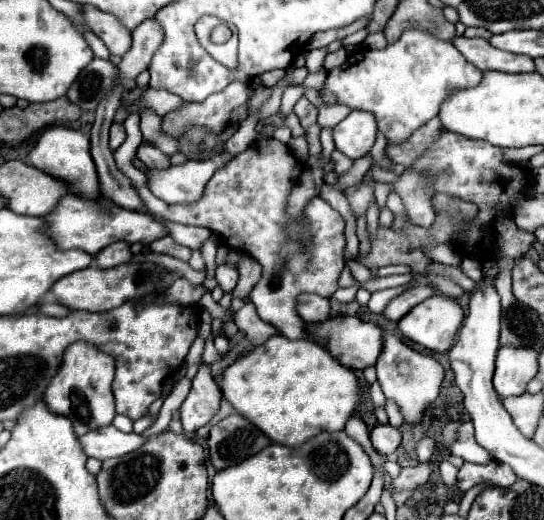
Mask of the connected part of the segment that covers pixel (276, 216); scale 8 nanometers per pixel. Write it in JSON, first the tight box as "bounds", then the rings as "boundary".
{"bounds":[113,115,345,339],"boundary":[[[129,115],[125,119],[125,129],[127,129],[127,139],[123,141],[123,145],[119,149],[113,151],[115,155],[115,163],[119,167],[119,171],[131,179],[137,195],[143,201],[143,207],[149,209],[149,213],[173,221],[173,223],[183,223],[183,225],[197,225],[197,227],[207,227],[211,229],[215,235],[219,235],[231,249],[239,247],[239,251],[251,255],[253,259],[257,259],[263,267],[263,277],[259,279],[259,283],[253,287],[249,299],[255,303],[257,313],[263,321],[271,323],[281,335],[289,337],[289,339],[311,339],[307,329],[305,329],[305,321],[297,315],[297,297],[301,293],[323,293],[323,289],[337,289],[337,277],[343,271],[345,259],[343,259],[343,249],[345,249],[345,221],[339,215],[339,211],[335,211],[325,199],[321,197],[313,197],[307,207],[307,219],[309,219],[309,237],[313,241],[313,249],[307,257],[305,253],[305,245],[299,243],[299,233],[303,231],[303,223],[295,223],[295,225],[287,225],[289,219],[285,215],[285,205],[287,205],[287,197],[291,193],[291,189],[295,187],[303,165],[297,163],[297,159],[287,151],[287,147],[279,141],[257,141],[253,143],[249,149],[245,149],[243,153],[235,155],[229,163],[225,163],[221,169],[215,171],[215,175],[207,181],[203,195],[195,201],[195,203],[187,203],[187,205],[169,205],[163,203],[161,199],[157,199],[155,195],[151,195],[145,187],[145,175],[143,171],[139,171],[137,167],[133,167],[131,159],[133,159],[133,141],[143,141],[141,129],[139,129],[139,115]]]}

